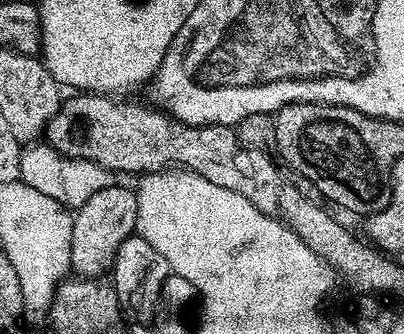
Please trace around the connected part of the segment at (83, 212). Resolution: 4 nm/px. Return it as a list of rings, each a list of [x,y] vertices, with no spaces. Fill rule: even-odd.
[[[110,182],[97,186],[76,205],[71,226],[71,268],[81,278],[101,278],[112,269],[119,246],[134,235],[137,226],[137,193],[132,187]]]

